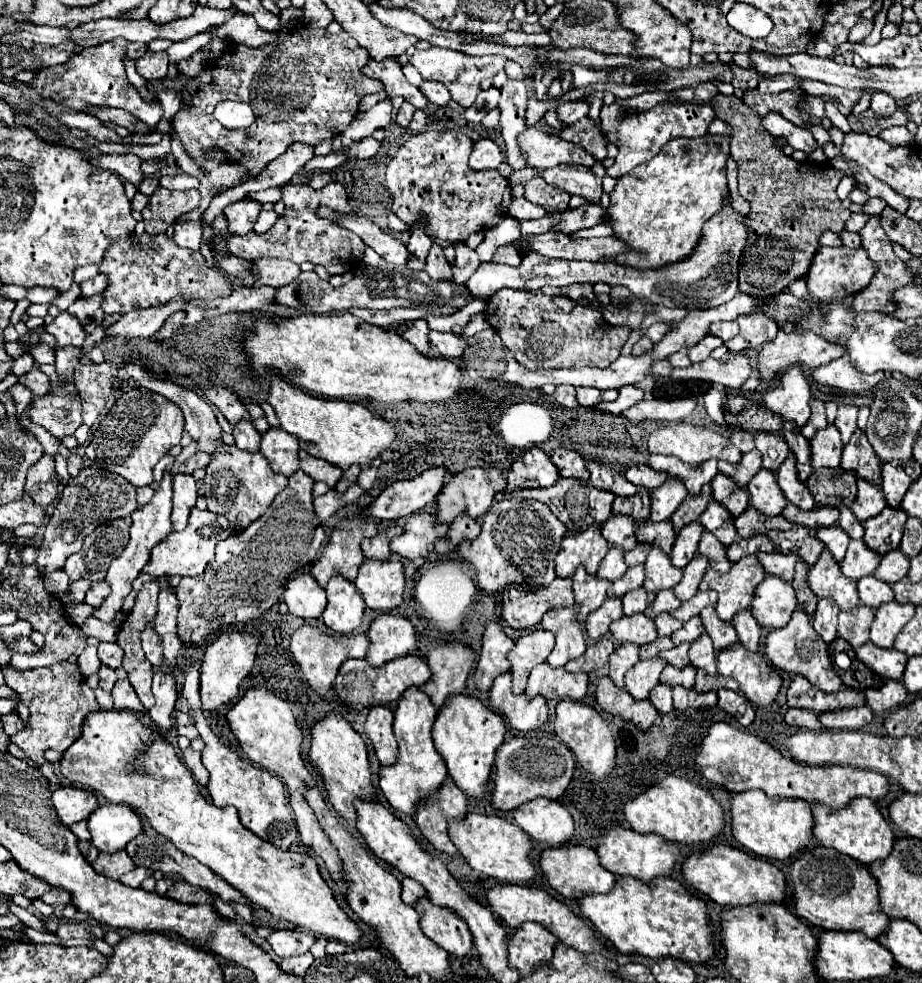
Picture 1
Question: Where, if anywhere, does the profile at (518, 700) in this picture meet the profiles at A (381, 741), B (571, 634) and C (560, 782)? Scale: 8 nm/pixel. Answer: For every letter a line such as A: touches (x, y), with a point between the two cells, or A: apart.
A: apart
B: apart
C: touches (520, 733)

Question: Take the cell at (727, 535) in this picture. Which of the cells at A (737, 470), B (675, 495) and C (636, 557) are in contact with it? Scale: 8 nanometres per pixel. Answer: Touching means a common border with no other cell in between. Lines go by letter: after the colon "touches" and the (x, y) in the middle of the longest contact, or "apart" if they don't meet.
A: apart
B: apart
C: apart

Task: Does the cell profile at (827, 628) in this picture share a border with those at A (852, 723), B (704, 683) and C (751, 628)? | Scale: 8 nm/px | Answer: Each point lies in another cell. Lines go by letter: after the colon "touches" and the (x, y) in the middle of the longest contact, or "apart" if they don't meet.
A: apart
B: apart
C: apart

